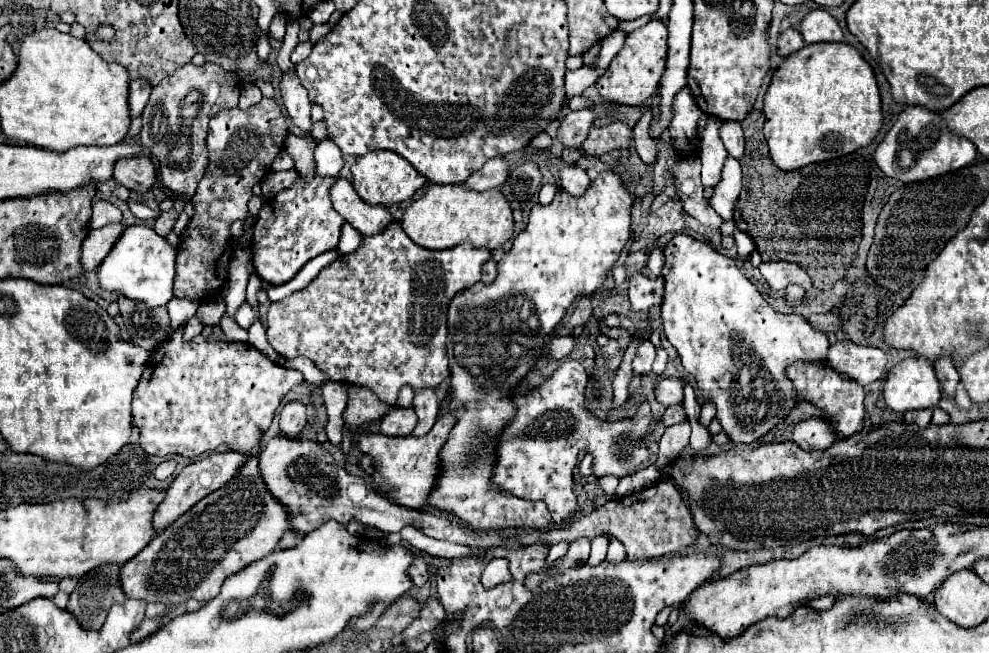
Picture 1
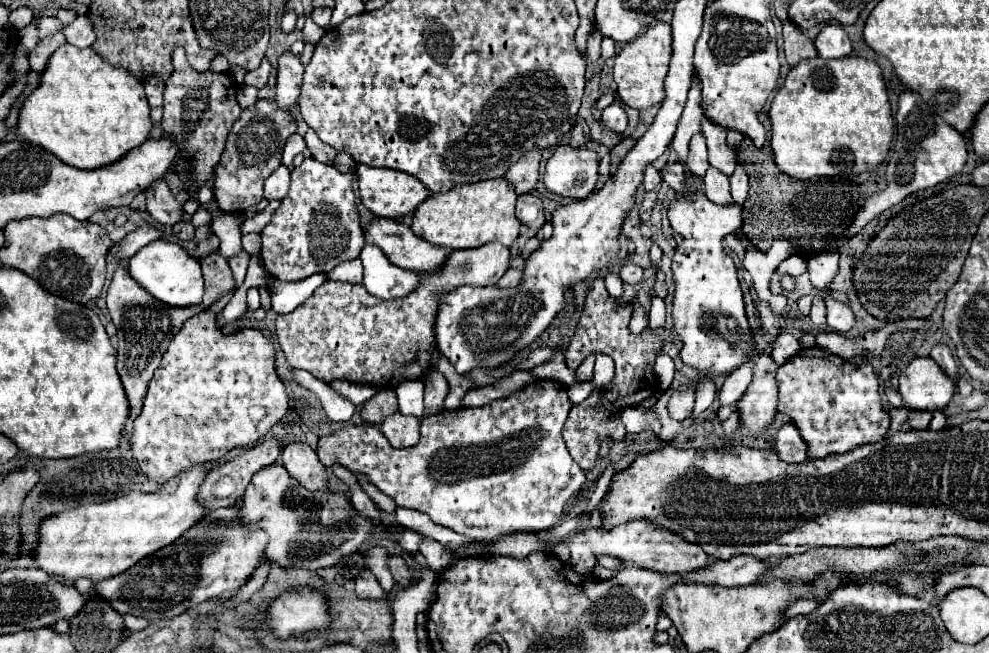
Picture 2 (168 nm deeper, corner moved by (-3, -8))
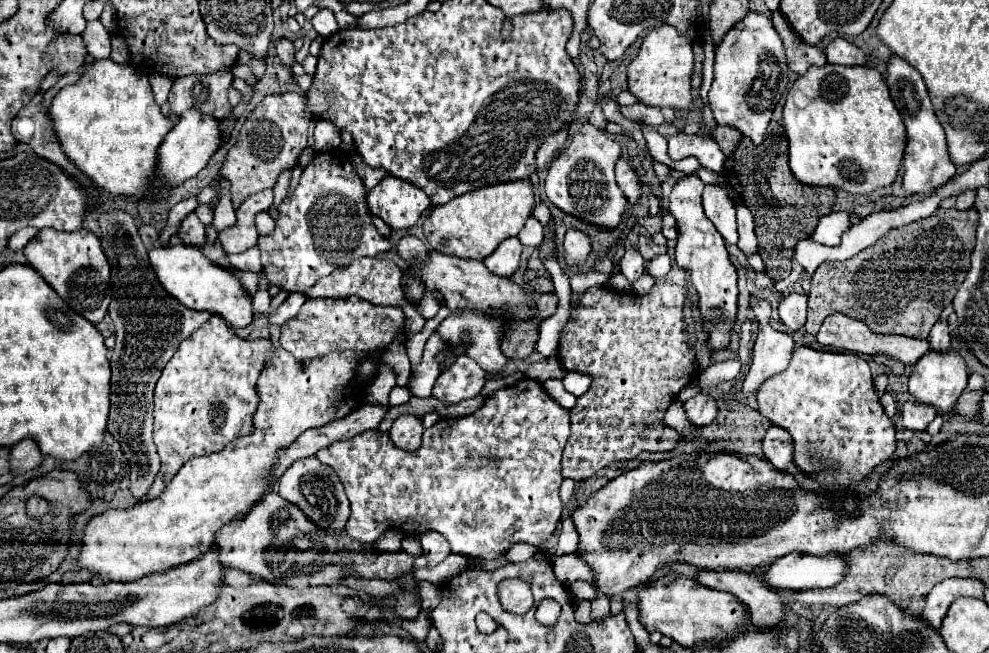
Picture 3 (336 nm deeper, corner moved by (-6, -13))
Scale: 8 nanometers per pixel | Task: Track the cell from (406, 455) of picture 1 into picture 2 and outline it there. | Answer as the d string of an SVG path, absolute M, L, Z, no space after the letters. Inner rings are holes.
M539 379L539 381L533 381L529 385L525 385L523 389L519 389L517 393L505 397L505 399L497 399L497 401L491 401L489 405L485 407L477 407L477 409L445 409L441 413L435 413L435 415L429 415L421 421L421 439L415 447L409 447L409 449L395 449L387 443L385 435L381 433L379 427L375 425L353 425L353 427L345 427L345 429L339 429L327 437L321 437L319 443L317 443L317 455L319 455L319 461L325 465L325 467L333 467L333 465L343 465L345 469L349 469L353 475L357 477L367 477L369 483L373 483L381 493L389 495L391 499L395 499L397 505L405 507L405 509L415 509L415 511L421 511L425 515L431 517L433 523L441 525L441 527L447 527L455 533L461 533L461 535L467 535L471 537L473 541L497 541L499 537L505 537L505 535L513 535L513 533L539 533L539 531L549 531L557 525L557 521L561 519L561 515L564 513L564 506L566 502L571 498L573 494L581 491L584 487L586 477L584 471L575 463L571 455L567 453L565 449L565 441L561 437L561 429L563 429L563 423L567 419L567 413L571 409L571 401L567 399L567 391L561 383L557 381L547 381L547 379Z

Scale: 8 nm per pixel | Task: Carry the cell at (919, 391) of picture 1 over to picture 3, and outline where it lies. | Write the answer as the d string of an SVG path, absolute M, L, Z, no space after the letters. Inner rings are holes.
M930 350L914 364L914 370L912 370L910 382L908 382L908 392L922 404L936 406L936 410L940 410L940 412L952 412L962 390L966 388L966 382L968 382L968 370L966 370L966 364L960 354L956 354L952 350L950 352L932 352Z

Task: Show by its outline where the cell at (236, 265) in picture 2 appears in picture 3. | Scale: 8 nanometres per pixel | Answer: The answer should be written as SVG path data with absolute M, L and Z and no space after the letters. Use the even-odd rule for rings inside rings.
M258 246L242 252L242 254L228 254L228 260L234 270L248 270L248 272L260 272L260 250Z

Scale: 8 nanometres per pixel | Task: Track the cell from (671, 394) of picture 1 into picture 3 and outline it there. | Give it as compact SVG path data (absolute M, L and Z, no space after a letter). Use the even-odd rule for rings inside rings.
M698 394L684 402L684 412L694 426L708 426L716 418L718 406L710 394Z

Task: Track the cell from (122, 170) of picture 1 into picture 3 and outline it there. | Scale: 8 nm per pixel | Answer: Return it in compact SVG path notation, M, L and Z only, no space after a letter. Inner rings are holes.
M188 214L184 216L184 220L178 226L178 236L182 238L184 244L188 246L196 246L196 244L204 244L204 236L206 236L206 228L204 224L196 218L196 214Z

